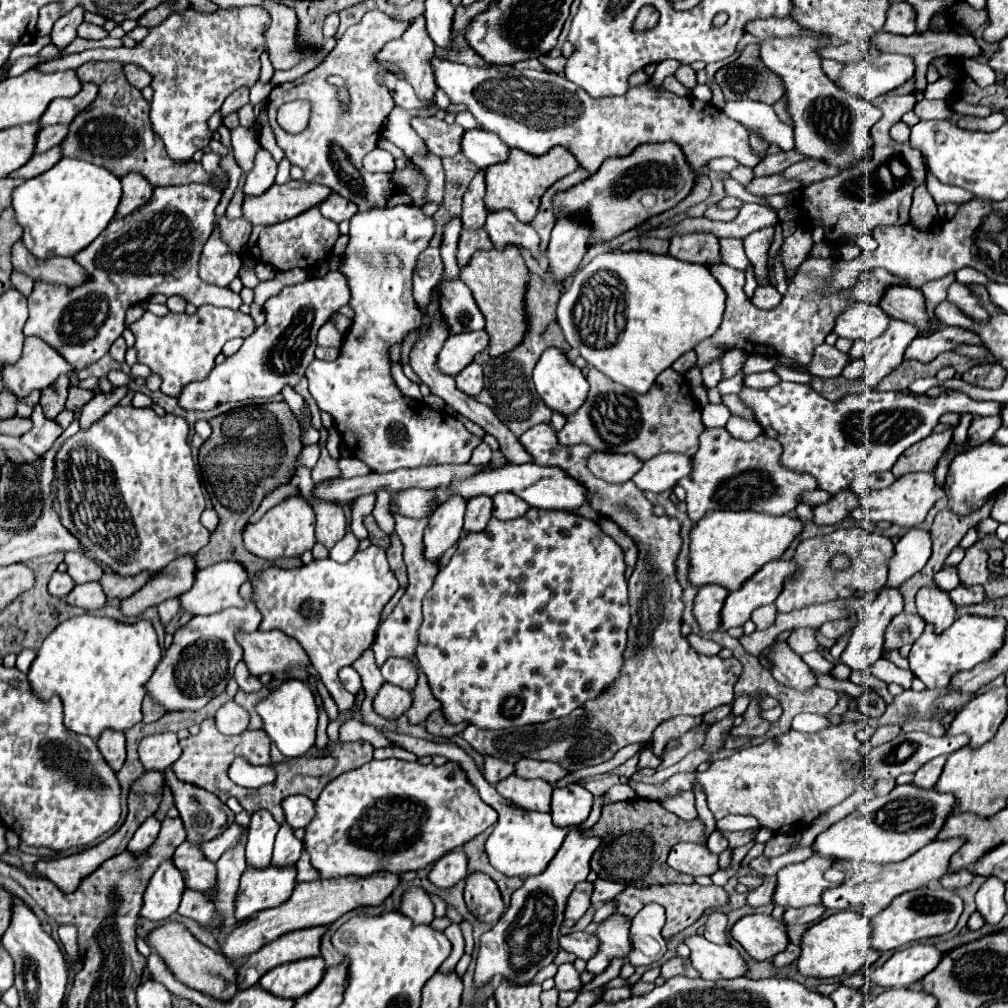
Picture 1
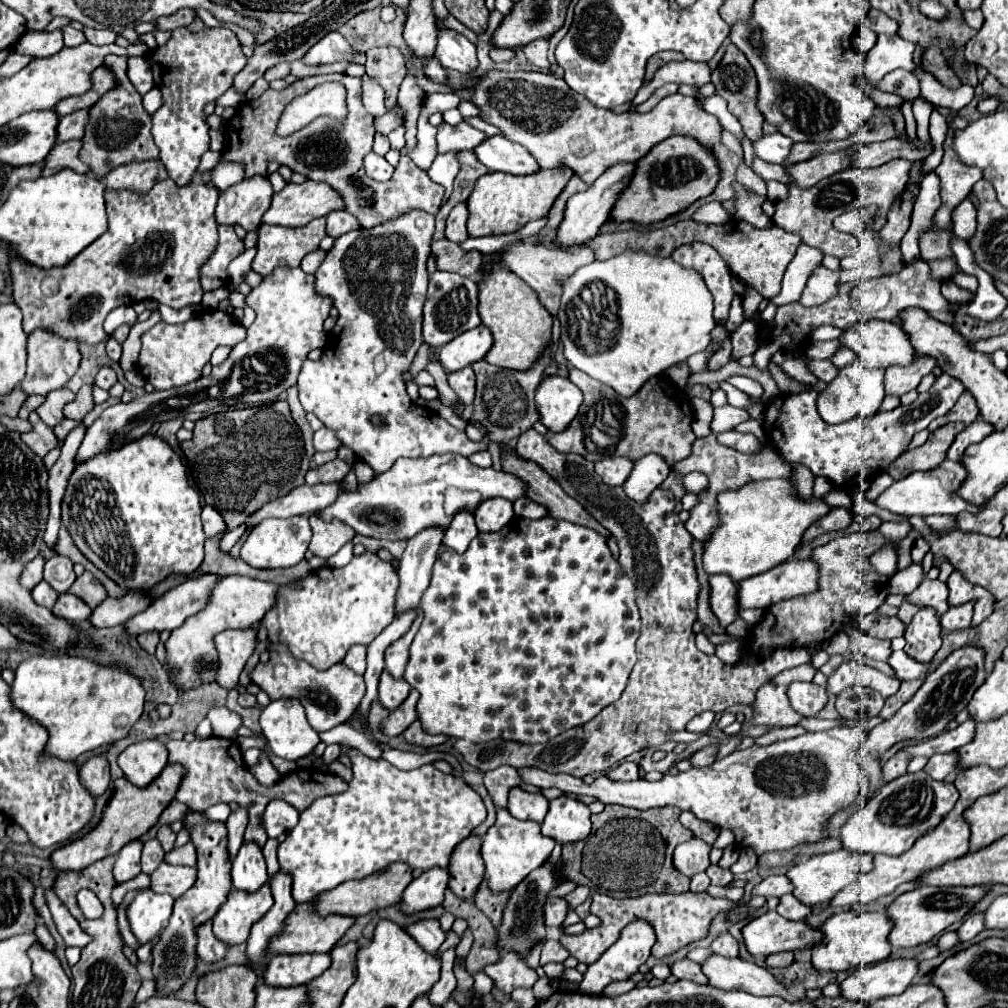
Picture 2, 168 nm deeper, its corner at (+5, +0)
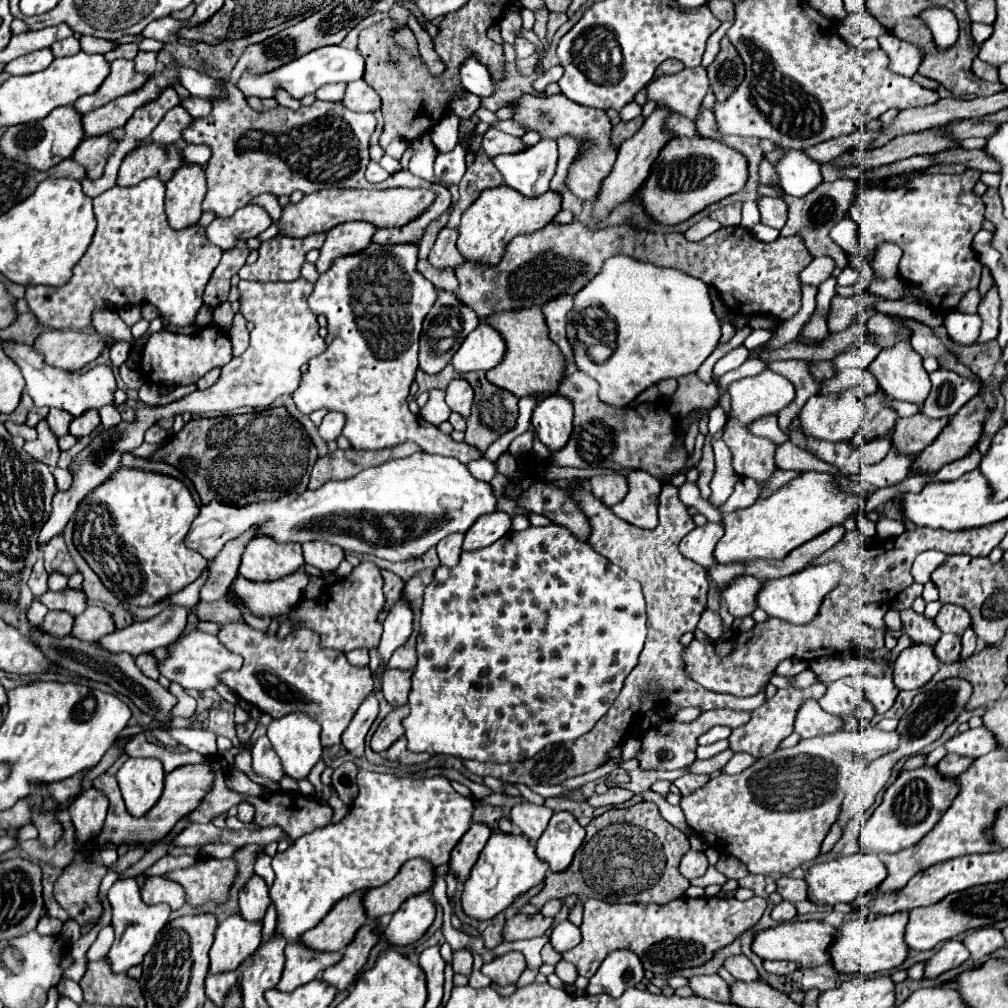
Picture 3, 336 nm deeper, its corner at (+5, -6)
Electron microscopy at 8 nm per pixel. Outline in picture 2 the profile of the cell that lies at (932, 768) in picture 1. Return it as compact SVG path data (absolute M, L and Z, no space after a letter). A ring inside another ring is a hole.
M957 752L951 754L935 754L929 758L927 766L923 768L933 780L945 780L949 774L953 774L959 766L959 756Z

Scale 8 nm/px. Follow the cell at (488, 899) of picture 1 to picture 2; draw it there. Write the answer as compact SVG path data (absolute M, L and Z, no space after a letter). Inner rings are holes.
M471 834L459 846L455 846L449 862L449 890L453 890L459 898L469 900L477 886L483 882L483 858L479 854L481 838Z

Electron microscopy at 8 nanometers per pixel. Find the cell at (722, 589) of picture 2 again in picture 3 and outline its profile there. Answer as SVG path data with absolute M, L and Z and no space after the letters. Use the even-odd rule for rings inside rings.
M737 576L723 592L721 598L733 618L745 618L751 616L751 612L757 608L755 594L761 588L761 580L755 576Z

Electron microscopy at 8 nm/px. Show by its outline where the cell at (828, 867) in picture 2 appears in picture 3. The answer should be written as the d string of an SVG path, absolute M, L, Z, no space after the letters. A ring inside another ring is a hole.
M857 852L853 856L843 856L843 858L831 860L831 862L813 864L805 874L807 896L809 896L809 902L813 902L817 906L855 902L857 896L861 896L865 892L873 892L885 880L885 876L887 876L887 870L885 870L883 862L877 858L877 854Z

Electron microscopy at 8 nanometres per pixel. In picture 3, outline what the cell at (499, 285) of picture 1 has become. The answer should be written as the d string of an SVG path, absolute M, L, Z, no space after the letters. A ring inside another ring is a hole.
M539 306L495 312L487 316L487 324L499 330L507 344L507 352L501 364L497 364L487 372L489 382L509 392L515 392L515 396L527 396L527 394L547 396L557 392L557 384L559 380L563 380L563 372L565 372L565 358L549 338L549 328L545 324L545 318Z

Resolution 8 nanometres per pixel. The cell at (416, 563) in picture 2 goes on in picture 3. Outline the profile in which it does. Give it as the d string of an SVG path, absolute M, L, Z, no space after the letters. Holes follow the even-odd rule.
M401 596L391 606L383 626L385 626L385 630L383 630L381 644L377 650L379 650L381 660L387 664L391 654L395 652L395 648L399 648L413 632L413 612L411 612L411 606L407 604L405 596Z

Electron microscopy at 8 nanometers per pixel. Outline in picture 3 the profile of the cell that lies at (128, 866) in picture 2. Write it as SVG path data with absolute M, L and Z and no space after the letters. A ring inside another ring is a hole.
M119 878L109 890L109 902L113 908L111 924L115 928L115 942L113 942L107 956L111 960L113 972L127 972L131 966L143 962L143 956L153 946L157 934L169 922L171 909L165 903L155 904L155 906L145 904L141 899L140 888L134 878ZM125 900L127 900L127 906L125 906Z

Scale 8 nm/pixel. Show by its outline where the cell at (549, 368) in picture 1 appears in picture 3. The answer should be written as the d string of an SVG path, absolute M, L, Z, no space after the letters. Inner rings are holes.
M561 394L543 396L531 418L531 426L537 438L551 450L559 450L567 444L571 434L571 420L573 420L573 402Z

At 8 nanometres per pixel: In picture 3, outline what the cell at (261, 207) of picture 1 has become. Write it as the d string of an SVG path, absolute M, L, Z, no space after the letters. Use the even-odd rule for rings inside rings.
M391 188L391 190L319 190L303 196L301 202L289 202L277 222L279 232L285 236L309 236L315 232L327 232L337 224L351 220L365 220L375 226L403 226L407 220L419 216L433 200L433 192L425 188Z

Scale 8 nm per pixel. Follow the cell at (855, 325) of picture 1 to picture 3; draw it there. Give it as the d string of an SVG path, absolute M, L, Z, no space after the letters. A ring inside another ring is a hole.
M899 340L893 346L881 348L875 362L871 362L869 372L877 378L879 388L895 400L923 404L931 390L923 358L911 348L909 340Z

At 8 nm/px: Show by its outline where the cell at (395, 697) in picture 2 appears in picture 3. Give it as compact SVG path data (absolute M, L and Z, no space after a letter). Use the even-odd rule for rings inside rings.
M385 668L383 676L381 676L381 694L385 696L385 700L393 708L399 708L399 706L407 704L409 688L411 688L411 670L409 672L399 672L399 670Z

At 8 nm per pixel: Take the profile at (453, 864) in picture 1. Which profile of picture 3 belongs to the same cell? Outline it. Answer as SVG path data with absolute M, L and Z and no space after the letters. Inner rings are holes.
M421 892L417 896L411 896L401 904L401 908L391 916L391 922L387 924L385 936L389 944L413 944L419 940L425 930L435 920L435 904L431 902L431 892Z

